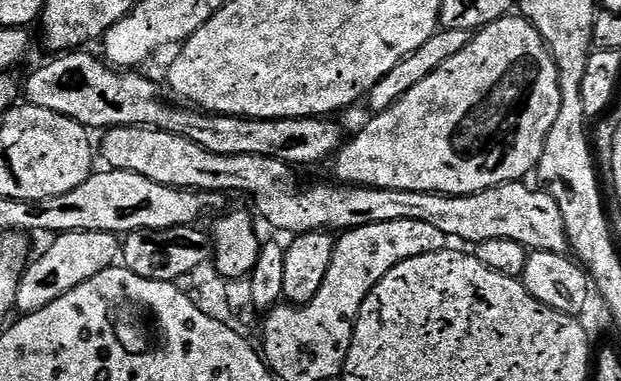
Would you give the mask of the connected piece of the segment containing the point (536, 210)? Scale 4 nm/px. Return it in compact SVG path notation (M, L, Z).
M116 126L106 129L101 146L99 142L99 158L111 170L126 170L139 176L147 176L147 180L155 180L155 184L173 186L177 190L200 190L202 192L230 192L250 194L257 201L256 213L266 218L277 230L286 230L289 236L310 234L316 230L326 232L344 232L354 230L367 224L387 224L387 220L424 220L439 228L446 239L458 238L461 242L476 244L483 240L515 240L526 246L530 252L546 250L556 254L569 254L570 245L567 228L564 227L563 215L559 206L544 189L532 190L524 181L499 184L495 188L480 190L478 194L428 194L414 190L384 190L374 186L351 186L348 184L332 184L333 186L300 186L297 183L294 167L274 158L263 156L247 156L246 154L216 154L207 152L197 143L171 132L150 129L148 126Z

